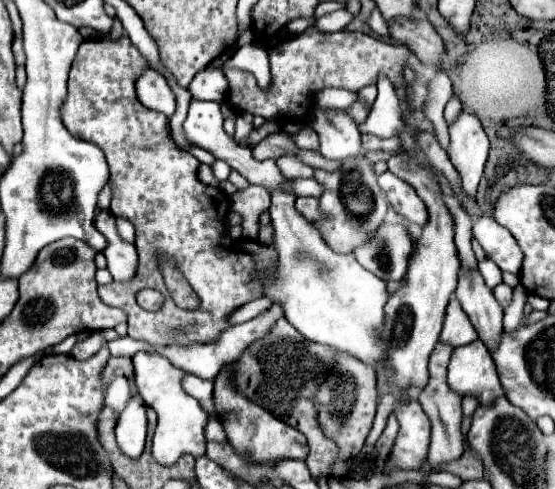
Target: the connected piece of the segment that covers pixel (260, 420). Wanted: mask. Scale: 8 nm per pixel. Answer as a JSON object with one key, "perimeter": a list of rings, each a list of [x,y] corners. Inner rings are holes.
{"perimeter":[[[225,364],[215,378],[215,410],[223,422],[225,434],[231,440],[231,444],[251,462],[269,462],[269,460],[283,460],[283,458],[295,458],[295,460],[305,460],[309,454],[307,440],[305,436],[291,428],[289,424],[281,422],[275,418],[271,412],[261,408],[259,404],[253,404],[249,398],[245,398],[233,384],[233,370],[229,364]]]}

